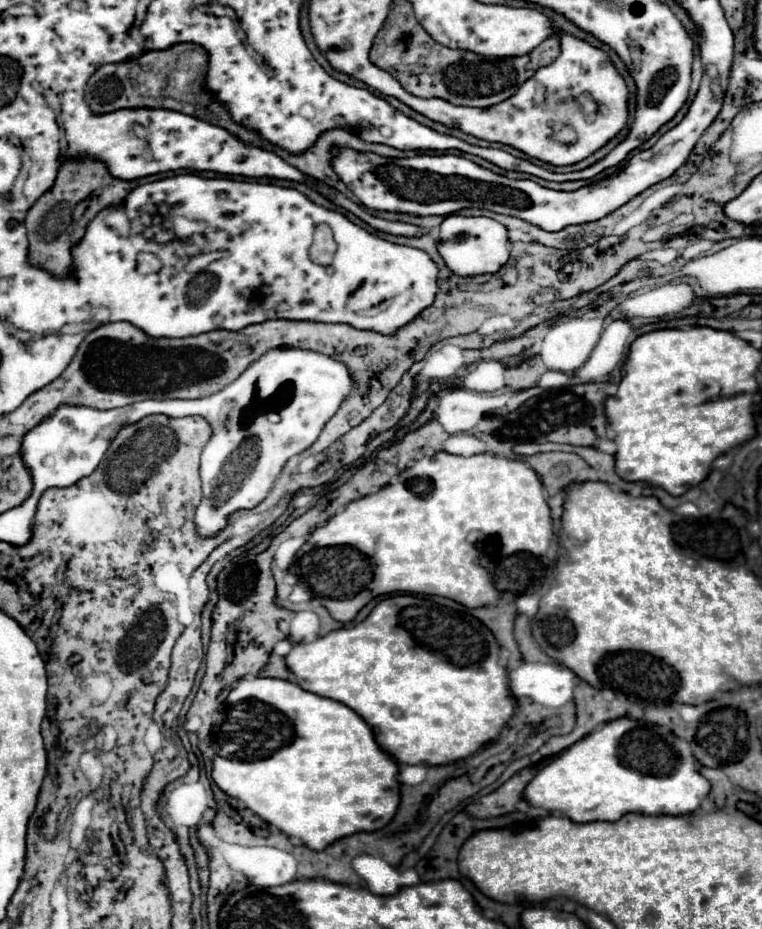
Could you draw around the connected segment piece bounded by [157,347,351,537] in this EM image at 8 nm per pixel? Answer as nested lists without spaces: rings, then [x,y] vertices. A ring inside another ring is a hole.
[[[275,347],[269,349],[259,361],[251,363],[249,367],[225,389],[213,393],[203,399],[163,399],[157,401],[157,413],[165,413],[169,417],[185,417],[185,415],[199,415],[205,417],[213,425],[213,439],[205,445],[200,457],[200,477],[203,481],[203,499],[197,507],[195,523],[197,533],[211,537],[219,533],[227,525],[227,517],[235,509],[251,509],[259,505],[273,483],[287,463],[289,457],[305,451],[315,443],[323,425],[337,413],[343,399],[349,395],[349,369],[341,361],[325,357],[315,351],[303,351],[295,347]],[[245,403],[257,403],[253,411],[245,415]],[[267,413],[279,413],[279,421],[267,421]],[[249,439],[249,447],[241,447],[243,441]]]

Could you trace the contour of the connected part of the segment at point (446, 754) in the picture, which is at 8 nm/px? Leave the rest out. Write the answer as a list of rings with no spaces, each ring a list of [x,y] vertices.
[[[393,595],[389,599],[379,601],[373,611],[367,615],[365,621],[353,625],[353,627],[341,627],[335,629],[331,633],[327,633],[325,637],[319,637],[311,643],[295,643],[289,651],[289,655],[285,655],[285,663],[289,667],[289,671],[299,679],[297,685],[305,691],[311,691],[315,695],[339,701],[347,707],[351,707],[373,731],[375,741],[379,745],[379,749],[383,749],[387,755],[391,755],[397,763],[405,763],[405,765],[445,765],[457,759],[465,759],[473,753],[479,753],[491,739],[495,739],[495,735],[507,725],[507,721],[513,717],[515,713],[515,699],[509,695],[509,685],[507,685],[507,671],[505,667],[501,667],[497,663],[499,659],[499,643],[495,641],[493,633],[483,627],[481,621],[477,621],[475,617],[471,617],[469,613],[461,613],[461,611],[453,611],[449,607],[441,607],[433,601],[429,601],[423,595]]]

